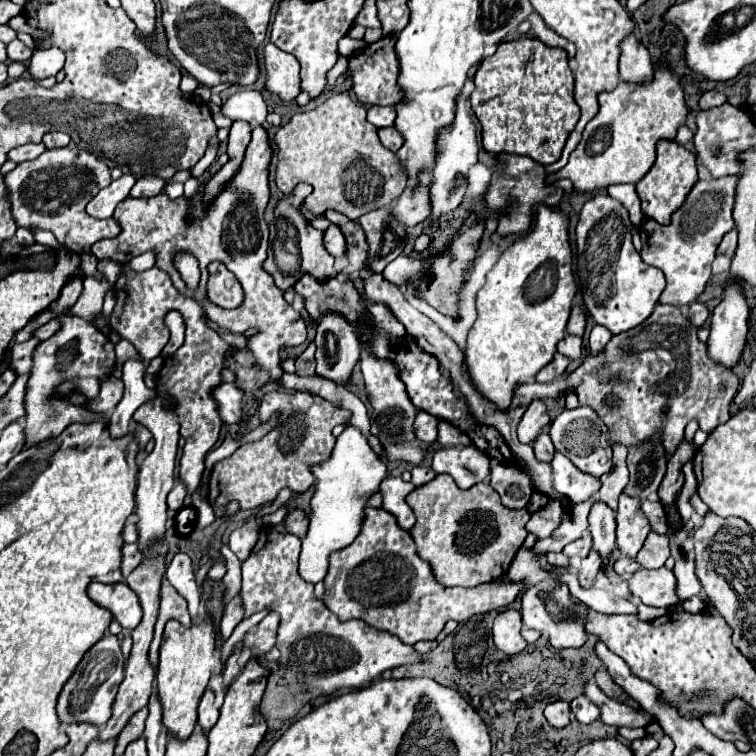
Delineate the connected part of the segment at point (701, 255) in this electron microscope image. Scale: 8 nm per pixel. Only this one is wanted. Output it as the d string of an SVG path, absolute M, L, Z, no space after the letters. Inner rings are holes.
M739 176L709 180L709 182L699 180L689 192L685 204L673 214L671 224L661 226L655 220L645 220L643 226L639 228L643 240L643 250L641 250L643 262L659 268L667 280L667 286L659 298L661 304L683 308L695 302L703 294L711 278L711 264L715 260L717 246L723 234L727 234L735 226L731 210L735 202L737 180Z

